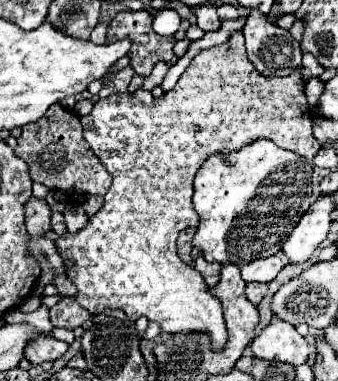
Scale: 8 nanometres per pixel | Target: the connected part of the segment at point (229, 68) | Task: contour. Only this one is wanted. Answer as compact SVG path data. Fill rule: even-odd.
M233 32L227 42L201 50L181 74L175 88L165 92L161 98L153 98L151 92L143 88L137 88L133 94L117 92L107 98L99 98L93 110L87 116L81 116L83 136L113 176L113 184L105 194L105 202L99 212L89 216L87 224L79 232L65 232L65 236L55 240L63 262L71 262L67 276L77 288L75 300L79 306L87 308L91 314L99 314L107 308L121 308L129 320L145 316L151 322L157 322L167 334L207 334L211 350L215 352L221 352L227 346L221 300L211 294L203 276L177 256L175 240L181 230L195 226L199 220L191 206L193 178L209 156L229 154L259 138L269 138L279 148L297 152L309 164L313 162L321 144L313 136L313 116L305 96L305 78L301 70L303 68L293 68L289 76L259 74L247 58L243 34Z

